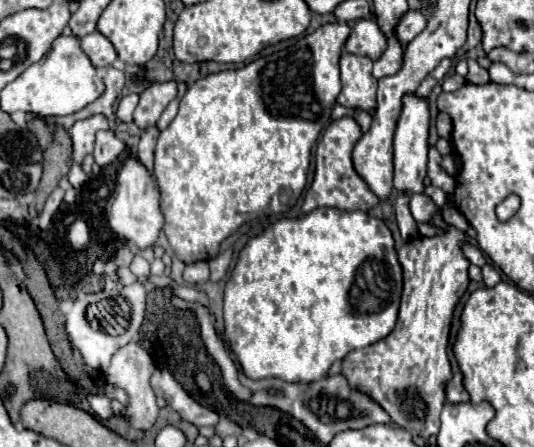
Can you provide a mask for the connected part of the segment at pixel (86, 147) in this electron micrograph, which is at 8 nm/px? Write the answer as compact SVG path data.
M92 115L88 119L76 121L70 129L70 137L74 143L74 161L82 163L84 155L94 149L94 135L100 129L108 129L108 119L104 115Z

